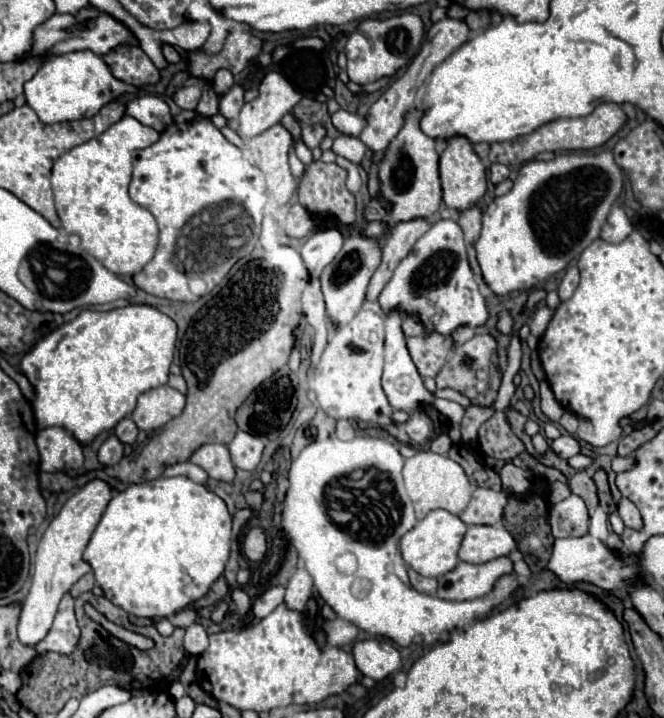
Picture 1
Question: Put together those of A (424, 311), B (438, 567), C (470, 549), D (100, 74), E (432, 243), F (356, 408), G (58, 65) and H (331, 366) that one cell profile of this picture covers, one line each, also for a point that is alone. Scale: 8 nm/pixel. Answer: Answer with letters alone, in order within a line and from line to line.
A E
B
C
D G
F H

